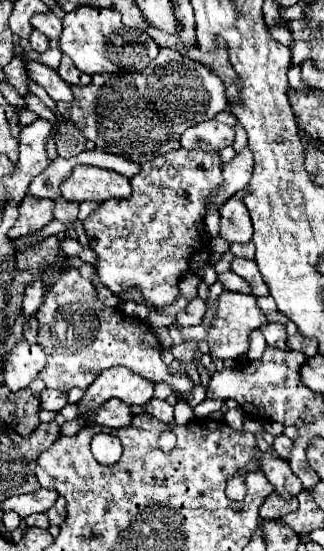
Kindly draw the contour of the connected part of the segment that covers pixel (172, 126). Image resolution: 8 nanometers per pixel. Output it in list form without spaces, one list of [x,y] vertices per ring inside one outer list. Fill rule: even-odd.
[[[160,48],[160,54],[150,62],[148,70],[152,72],[94,74],[92,84],[70,86],[74,100],[58,102],[58,110],[66,122],[76,124],[84,138],[92,140],[98,150],[144,164],[176,150],[186,128],[212,120],[228,108],[222,80],[200,62],[184,60],[180,52],[172,48]]]

